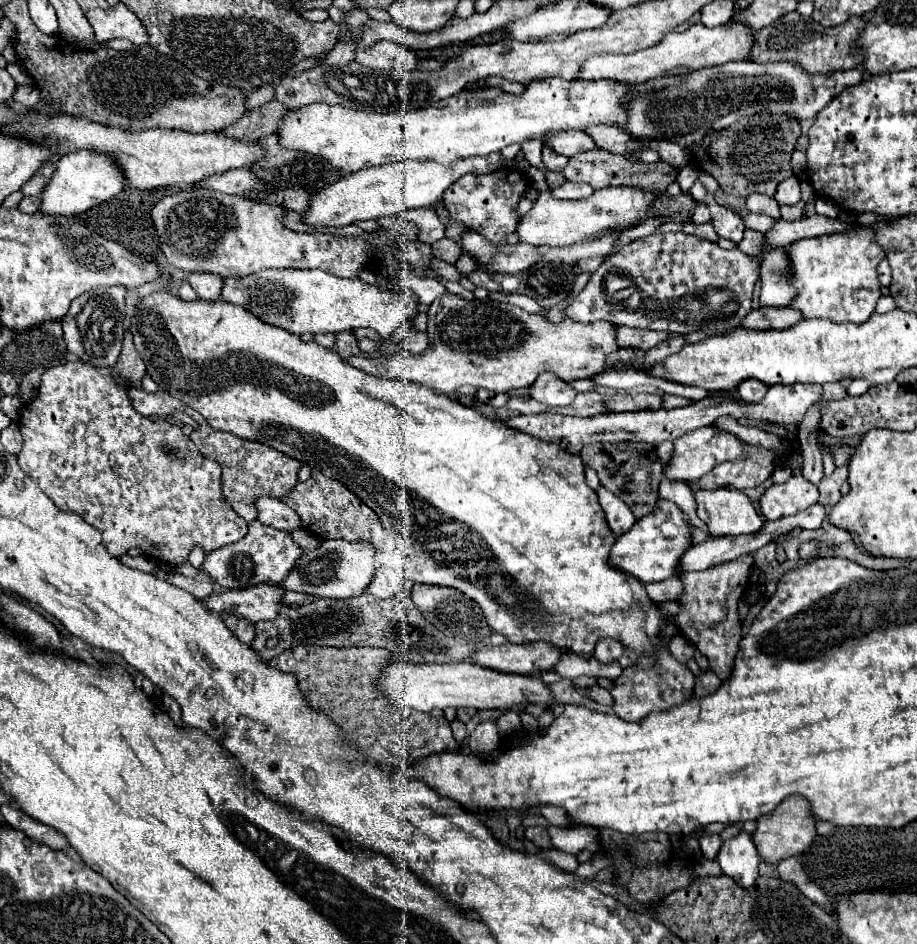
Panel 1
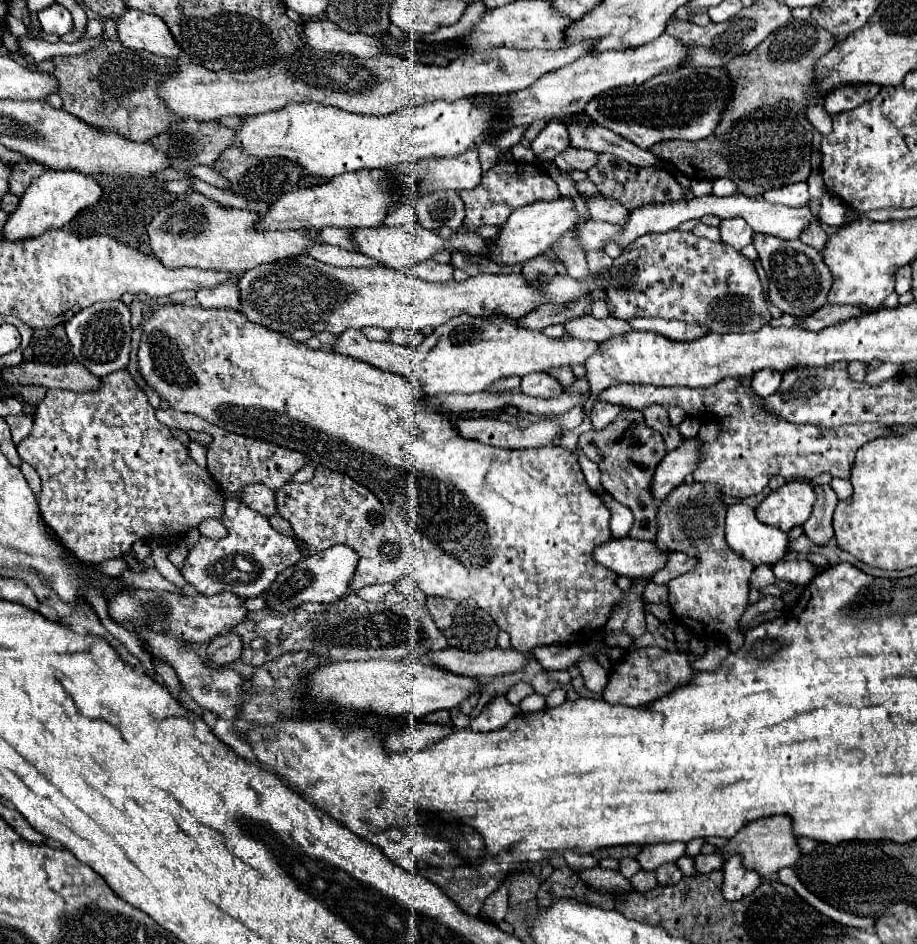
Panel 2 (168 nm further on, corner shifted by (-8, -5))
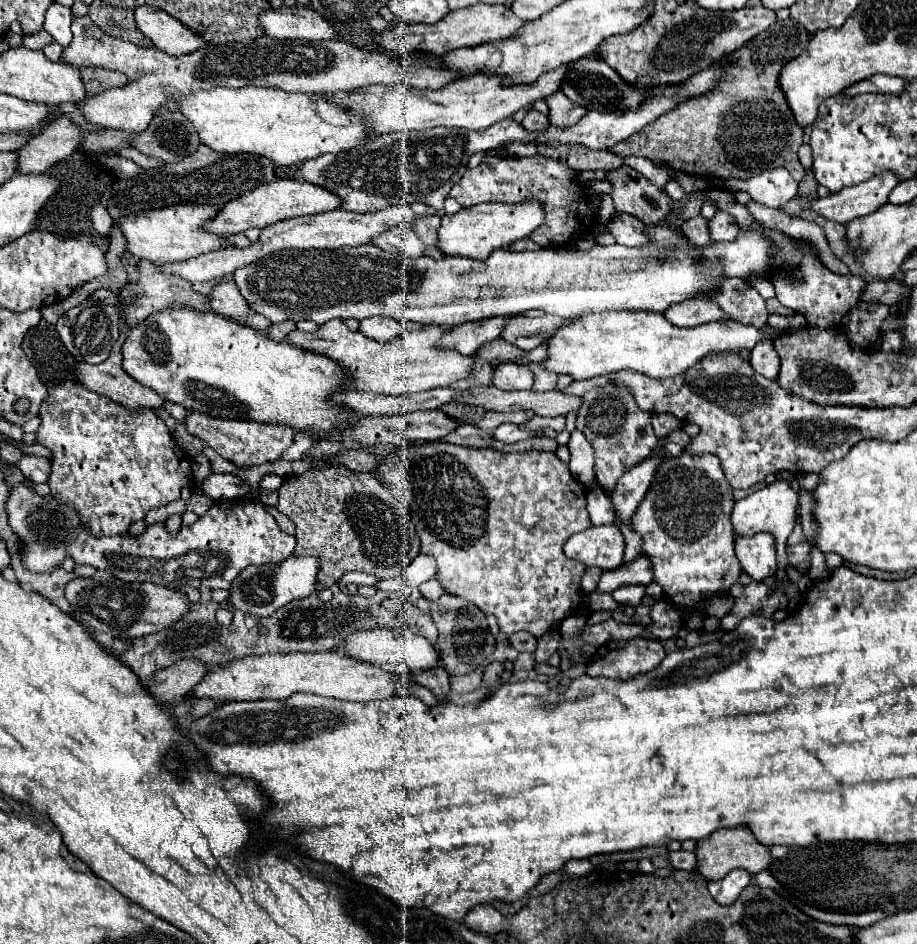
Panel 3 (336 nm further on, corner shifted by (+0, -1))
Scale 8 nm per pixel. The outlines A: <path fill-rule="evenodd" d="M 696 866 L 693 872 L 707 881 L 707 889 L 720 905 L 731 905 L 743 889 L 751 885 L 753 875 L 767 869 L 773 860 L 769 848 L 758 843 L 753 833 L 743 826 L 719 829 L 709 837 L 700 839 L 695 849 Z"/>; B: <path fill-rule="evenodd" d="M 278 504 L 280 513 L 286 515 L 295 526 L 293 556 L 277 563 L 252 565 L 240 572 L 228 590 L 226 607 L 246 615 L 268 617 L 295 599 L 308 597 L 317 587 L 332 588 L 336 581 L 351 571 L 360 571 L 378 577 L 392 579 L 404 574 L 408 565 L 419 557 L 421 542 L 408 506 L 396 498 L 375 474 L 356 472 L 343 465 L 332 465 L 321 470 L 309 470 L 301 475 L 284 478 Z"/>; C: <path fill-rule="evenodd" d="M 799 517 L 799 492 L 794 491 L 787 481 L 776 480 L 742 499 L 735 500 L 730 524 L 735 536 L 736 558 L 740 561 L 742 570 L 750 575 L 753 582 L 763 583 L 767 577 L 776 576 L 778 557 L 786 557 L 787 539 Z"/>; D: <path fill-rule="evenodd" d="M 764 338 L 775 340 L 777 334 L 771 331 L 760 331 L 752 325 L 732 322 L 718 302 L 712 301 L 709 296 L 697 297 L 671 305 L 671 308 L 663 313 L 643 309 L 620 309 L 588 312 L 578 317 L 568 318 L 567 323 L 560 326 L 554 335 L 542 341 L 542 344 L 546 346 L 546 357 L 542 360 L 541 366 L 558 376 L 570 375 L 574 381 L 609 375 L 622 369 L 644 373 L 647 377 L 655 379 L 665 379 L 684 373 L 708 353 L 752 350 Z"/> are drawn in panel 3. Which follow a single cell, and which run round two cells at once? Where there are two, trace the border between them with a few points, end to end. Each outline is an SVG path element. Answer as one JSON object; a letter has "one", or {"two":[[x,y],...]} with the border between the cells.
{"A":{"two":[[751,875],[745,869],[735,868],[722,878],[707,882]]},"B":{"two":[[293,556],[311,556],[317,562],[316,583],[318,586]]},"C":{"two":[[735,536],[750,535],[762,531],[767,532],[772,537],[776,548]]},"D":{"two":[[662,314],[677,326],[684,327],[695,326],[703,322],[730,320]]}}

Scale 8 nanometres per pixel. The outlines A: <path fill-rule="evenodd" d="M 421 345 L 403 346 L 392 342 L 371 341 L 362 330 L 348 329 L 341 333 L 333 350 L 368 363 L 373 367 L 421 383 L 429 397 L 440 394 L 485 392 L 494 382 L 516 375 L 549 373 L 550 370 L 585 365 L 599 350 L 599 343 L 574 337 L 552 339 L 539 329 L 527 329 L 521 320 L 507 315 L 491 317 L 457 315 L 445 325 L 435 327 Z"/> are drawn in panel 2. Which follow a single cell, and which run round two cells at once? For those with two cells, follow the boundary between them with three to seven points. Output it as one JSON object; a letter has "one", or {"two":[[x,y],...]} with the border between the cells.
{"A":"one"}

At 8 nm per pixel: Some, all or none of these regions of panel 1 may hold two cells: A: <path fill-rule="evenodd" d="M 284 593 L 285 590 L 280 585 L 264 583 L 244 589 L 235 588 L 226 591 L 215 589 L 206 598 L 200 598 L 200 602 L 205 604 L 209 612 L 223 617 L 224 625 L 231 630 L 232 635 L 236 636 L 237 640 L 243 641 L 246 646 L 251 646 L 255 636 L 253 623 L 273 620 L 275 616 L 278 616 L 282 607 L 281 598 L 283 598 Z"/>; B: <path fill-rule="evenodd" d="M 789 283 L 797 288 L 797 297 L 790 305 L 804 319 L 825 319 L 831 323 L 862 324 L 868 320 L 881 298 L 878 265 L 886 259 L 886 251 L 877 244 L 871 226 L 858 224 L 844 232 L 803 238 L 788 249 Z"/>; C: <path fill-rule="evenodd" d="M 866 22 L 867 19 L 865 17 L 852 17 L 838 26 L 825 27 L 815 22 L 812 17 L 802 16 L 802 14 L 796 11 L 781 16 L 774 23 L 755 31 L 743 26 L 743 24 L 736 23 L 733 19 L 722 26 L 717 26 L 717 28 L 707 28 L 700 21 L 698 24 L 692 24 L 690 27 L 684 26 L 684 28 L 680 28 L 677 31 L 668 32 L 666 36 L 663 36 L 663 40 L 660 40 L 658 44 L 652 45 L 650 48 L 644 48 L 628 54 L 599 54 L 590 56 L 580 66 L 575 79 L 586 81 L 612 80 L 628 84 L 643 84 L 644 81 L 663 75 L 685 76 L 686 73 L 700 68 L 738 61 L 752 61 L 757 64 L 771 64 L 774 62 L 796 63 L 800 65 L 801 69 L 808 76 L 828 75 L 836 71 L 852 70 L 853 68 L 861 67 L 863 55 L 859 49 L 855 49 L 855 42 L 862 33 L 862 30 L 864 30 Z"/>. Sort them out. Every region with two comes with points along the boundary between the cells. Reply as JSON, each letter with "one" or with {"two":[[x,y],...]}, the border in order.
{"A":{"two":[[223,617],[226,615],[238,615],[253,622]]},"B":"one","C":{"two":[[753,31],[752,39],[754,41],[751,44],[748,55],[749,60]]}}

